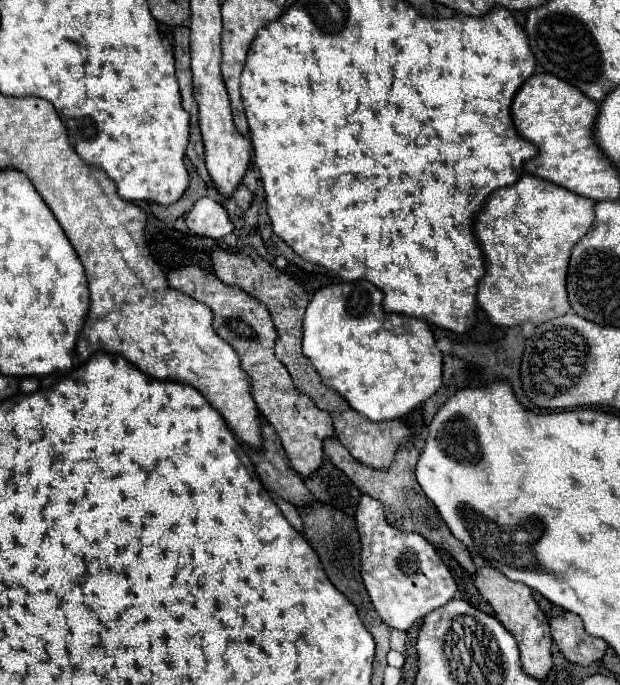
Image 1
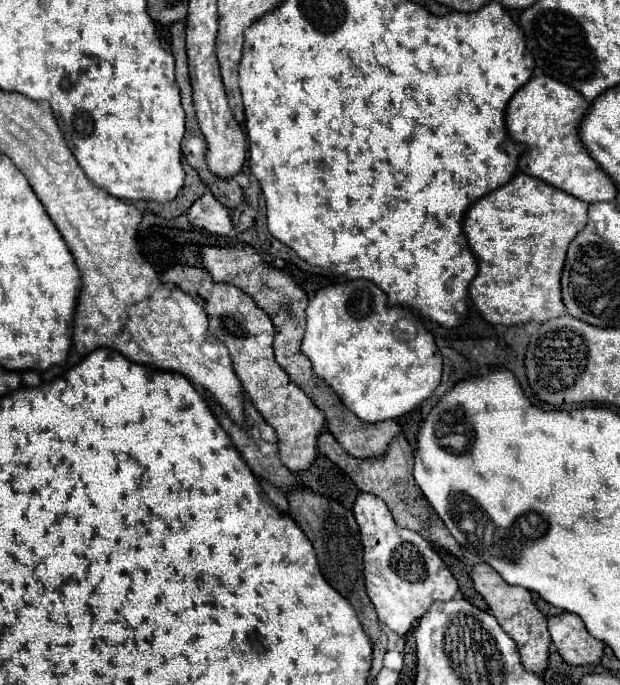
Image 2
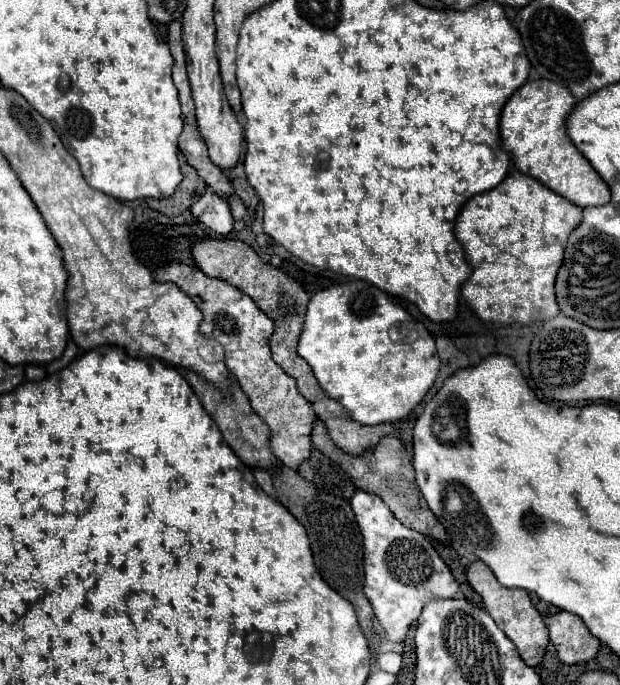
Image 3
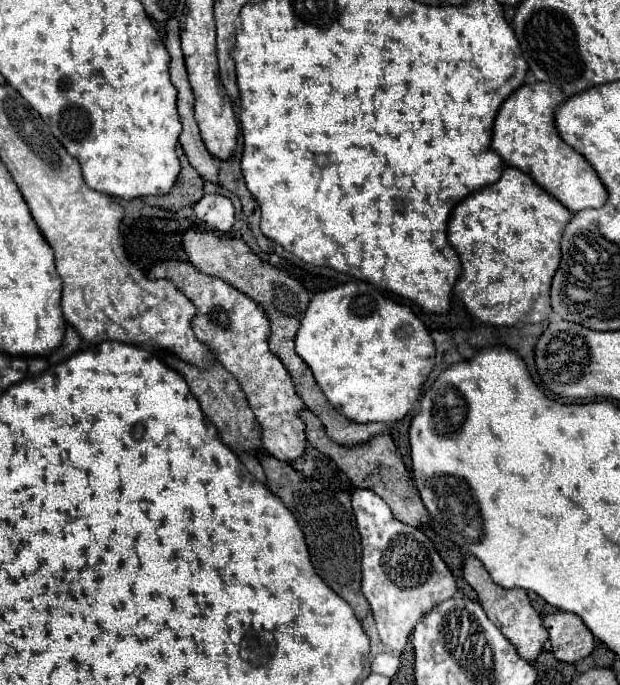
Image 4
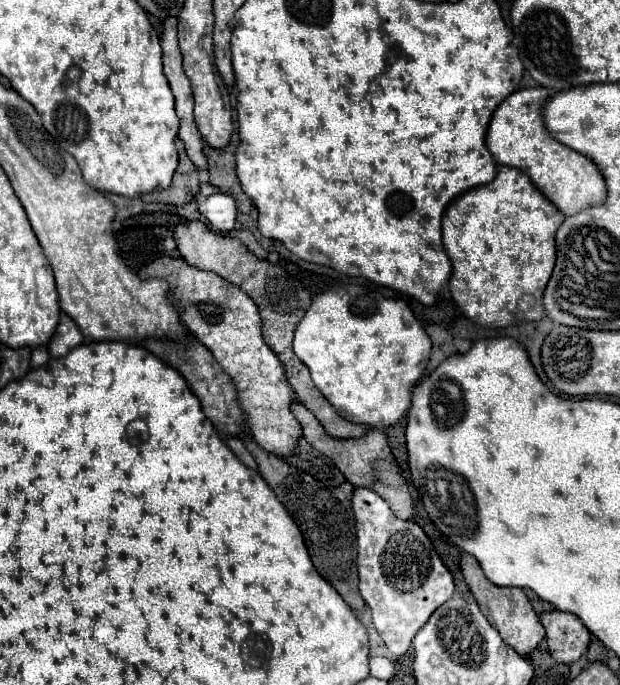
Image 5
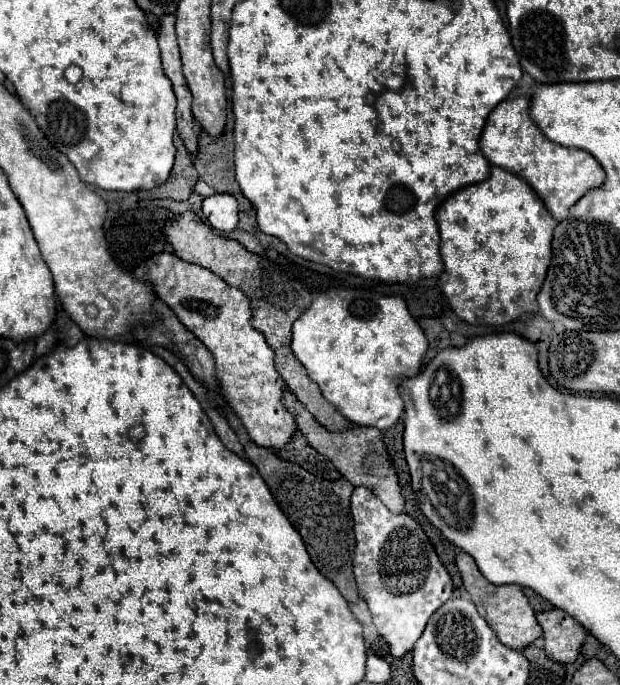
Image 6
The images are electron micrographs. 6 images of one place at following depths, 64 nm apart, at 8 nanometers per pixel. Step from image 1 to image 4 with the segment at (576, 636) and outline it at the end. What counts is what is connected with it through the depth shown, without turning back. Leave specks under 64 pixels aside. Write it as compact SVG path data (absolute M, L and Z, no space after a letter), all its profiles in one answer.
M554 612L544 618L550 634L552 652L560 662L578 662L592 654L594 636L580 616L570 612Z

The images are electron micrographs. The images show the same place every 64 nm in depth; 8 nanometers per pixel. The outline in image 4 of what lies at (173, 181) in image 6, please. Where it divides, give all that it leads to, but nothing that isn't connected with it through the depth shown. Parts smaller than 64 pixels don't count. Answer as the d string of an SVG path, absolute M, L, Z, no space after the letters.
M178 148L178 158L180 158L180 164L182 164L178 184L166 196L148 196L148 198L144 198L144 202L148 206L158 206L158 208L174 212L174 210L180 210L184 206L196 204L204 196L204 180L190 166L190 162L186 160L182 148Z

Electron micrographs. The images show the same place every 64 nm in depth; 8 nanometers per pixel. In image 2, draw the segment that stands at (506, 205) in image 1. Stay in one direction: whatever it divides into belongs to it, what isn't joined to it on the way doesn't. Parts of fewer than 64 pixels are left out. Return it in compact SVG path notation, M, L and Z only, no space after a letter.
M518 172L508 184L492 190L476 204L472 204L464 220L464 234L468 238L470 250L480 262L480 272L470 284L470 300L490 324L542 324L566 314L560 292L560 276L564 270L568 244L576 238L588 220L588 206L590 204L568 196L566 192L542 182L540 178L532 178L522 172Z

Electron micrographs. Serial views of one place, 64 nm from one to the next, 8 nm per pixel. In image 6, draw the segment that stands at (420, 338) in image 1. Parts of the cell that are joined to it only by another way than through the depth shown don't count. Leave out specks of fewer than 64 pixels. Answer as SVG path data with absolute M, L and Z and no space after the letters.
M338 274L334 278L334 294L312 294L312 306L294 322L292 328L292 352L306 366L308 376L320 386L322 396L348 420L360 426L372 426L388 430L398 422L404 412L404 400L398 394L398 386L404 378L412 378L420 372L428 340L424 330L412 318L404 298L384 296L352 276Z

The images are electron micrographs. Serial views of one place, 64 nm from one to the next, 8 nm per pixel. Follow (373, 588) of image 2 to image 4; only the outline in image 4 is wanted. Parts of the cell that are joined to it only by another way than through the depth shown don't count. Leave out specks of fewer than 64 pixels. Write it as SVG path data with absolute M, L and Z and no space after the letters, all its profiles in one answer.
M356 488L352 492L352 508L354 508L360 538L362 538L362 594L366 596L366 600L372 608L372 614L374 614L374 620L378 626L378 634L380 634L382 642L386 644L386 648L392 652L402 652L408 642L408 636L414 630L420 616L424 612L428 612L434 604L448 600L456 594L456 590L458 590L456 580L454 580L452 572L448 570L448 566L444 564L444 560L434 550L428 536L420 528L408 526L408 524L396 520L392 516L388 504L378 494L374 494L372 490Z

